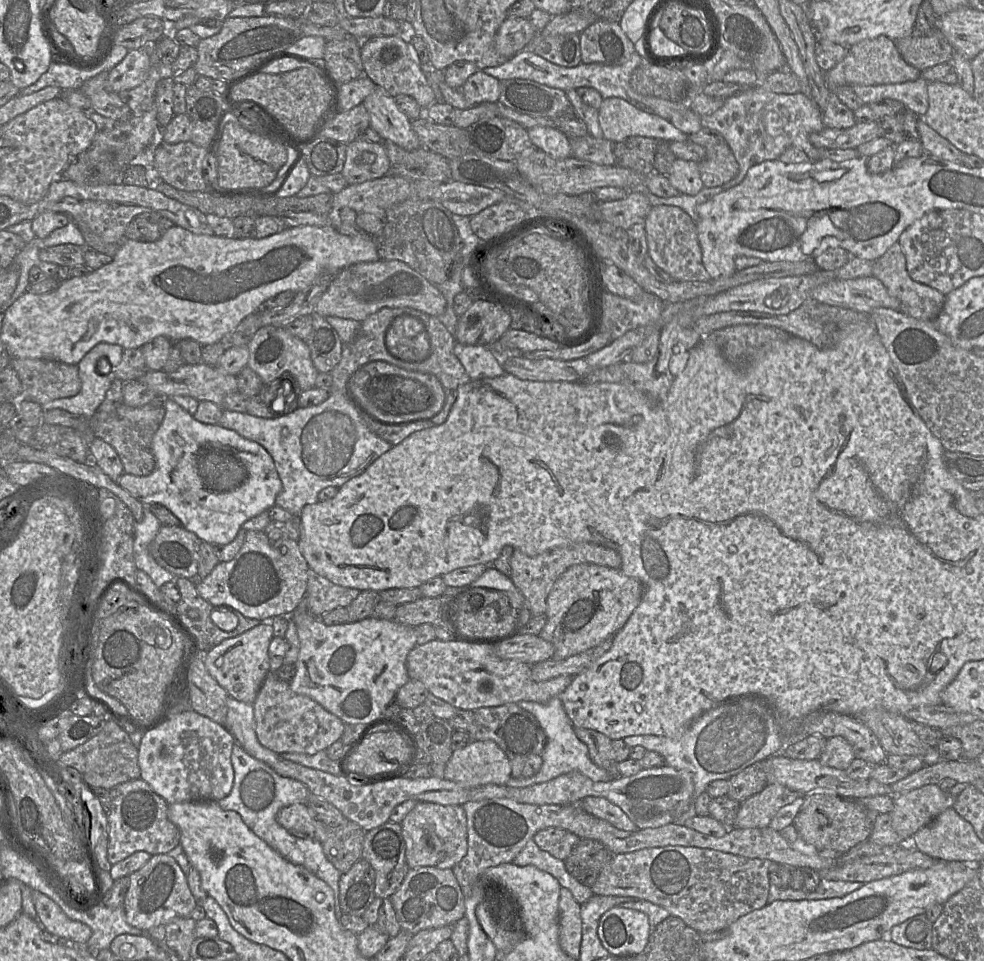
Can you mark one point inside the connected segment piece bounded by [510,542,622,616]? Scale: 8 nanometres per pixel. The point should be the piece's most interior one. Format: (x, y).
(534, 576)

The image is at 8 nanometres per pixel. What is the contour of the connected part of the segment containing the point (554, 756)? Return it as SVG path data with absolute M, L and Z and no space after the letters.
M554 697L547 703L537 703L532 701L519 701L517 705L535 716L544 730L547 742L540 754L542 767L539 772L531 777L513 778L511 777L507 785L510 787L527 787L552 780L562 774L579 772L596 782L606 782L615 778L607 770L597 766L590 758L588 747L580 741L575 733L575 727L571 723L560 698Z

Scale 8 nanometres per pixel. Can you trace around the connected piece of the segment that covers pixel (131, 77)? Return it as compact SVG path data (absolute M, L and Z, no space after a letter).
M143 49L129 50L127 55L108 73L108 89L119 93L139 86L148 76L150 57Z

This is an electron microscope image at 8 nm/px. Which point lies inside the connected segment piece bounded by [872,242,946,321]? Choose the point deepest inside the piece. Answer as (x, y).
(922, 302)

